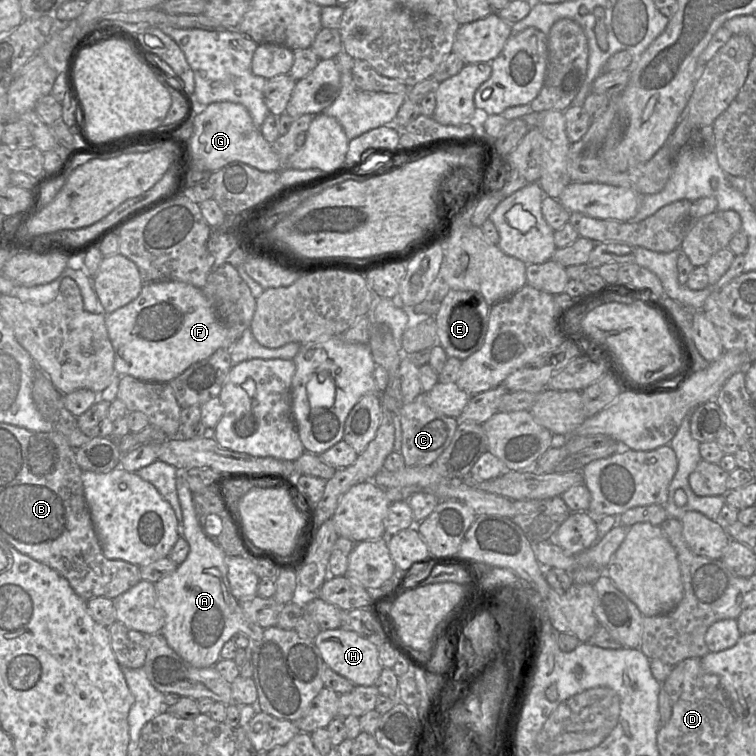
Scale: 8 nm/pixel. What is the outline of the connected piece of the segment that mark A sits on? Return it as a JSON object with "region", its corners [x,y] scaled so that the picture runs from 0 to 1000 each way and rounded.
{"region":[[[234,622],[234,632],[233,632],[233,648],[235,653],[235,660],[241,676],[241,683],[242,683],[242,712],[249,717],[251,722],[250,731],[245,739],[243,743],[241,743],[238,747],[235,747],[234,753],[226,758],[225,761],[209,767],[204,775],[205,775],[205,782],[208,787],[208,795],[212,803],[214,804],[217,813],[218,813],[218,825],[217,829],[213,833],[213,837],[218,843],[222,853],[247,877],[251,880],[259,882],[259,884],[271,884],[271,882],[282,882],[284,878],[292,872],[291,868],[291,861],[295,856],[295,853],[304,847],[311,839],[313,837],[321,837],[327,840],[332,848],[343,848],[349,836],[349,831],[347,831],[344,827],[340,824],[332,821],[320,808],[316,800],[316,795],[307,787],[304,783],[303,778],[303,770],[300,765],[300,735],[295,730],[292,725],[286,722],[274,709],[269,705],[263,690],[261,688],[257,667],[255,667],[255,652],[249,644],[249,640],[246,635],[239,630],[235,628],[235,622]]]}

